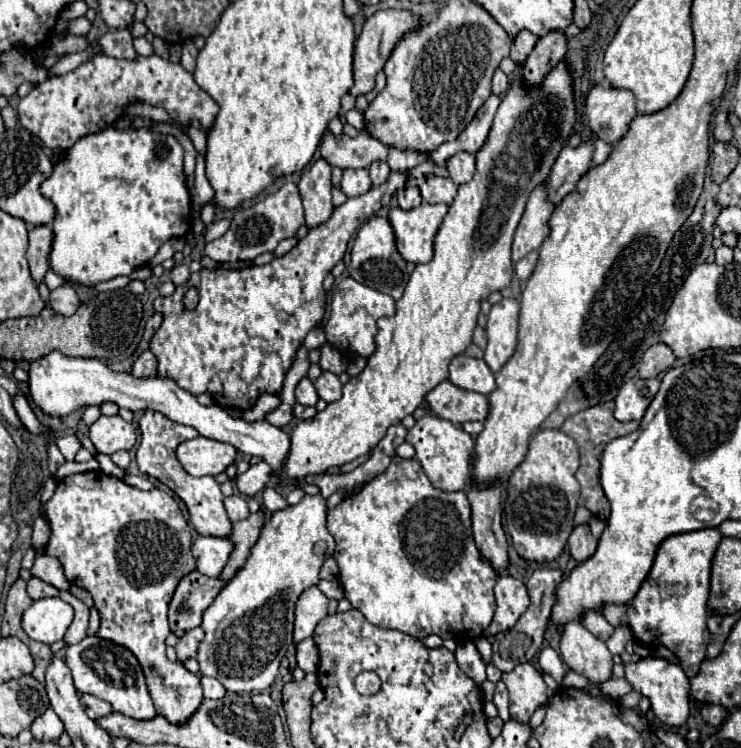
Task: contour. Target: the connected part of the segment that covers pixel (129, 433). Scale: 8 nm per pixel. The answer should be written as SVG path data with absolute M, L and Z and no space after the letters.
M101 416L91 424L89 438L101 454L113 454L117 450L131 450L137 432L121 416Z

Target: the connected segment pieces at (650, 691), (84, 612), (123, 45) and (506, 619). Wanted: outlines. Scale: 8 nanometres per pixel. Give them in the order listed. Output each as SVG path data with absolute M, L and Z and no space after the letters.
M645 658L637 664L625 664L625 678L633 684L633 688L637 692L641 692L645 698L649 698L651 702L651 710L653 714L667 726L683 726L689 718L689 678L685 676L685 672L663 660L663 658Z
M65 590L65 592L61 592L61 598L63 598L65 602L69 602L69 604L75 608L75 618L73 618L71 626L67 628L67 632L65 632L65 636L63 636L65 644L67 644L67 646L71 646L71 644L81 642L81 640L87 636L89 608L87 608L87 606L85 606L81 600L77 600L73 594L69 594L67 590Z
M111 30L107 34L101 34L97 38L99 54L111 56L111 58L131 58L137 56L133 50L133 36L129 30Z
M503 574L497 578L495 600L497 600L497 610L495 610L493 622L485 630L485 636L495 636L499 632L513 628L519 616L529 606L529 594L523 580L517 580L509 574Z

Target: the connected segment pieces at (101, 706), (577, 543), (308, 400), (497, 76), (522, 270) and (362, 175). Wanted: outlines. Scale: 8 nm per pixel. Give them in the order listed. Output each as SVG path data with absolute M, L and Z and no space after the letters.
M83 694L81 696L81 704L85 706L85 712L91 718L103 718L103 716L107 716L107 714L113 712L111 704L107 704L105 700L99 700L99 698L91 696L91 694Z
M579 524L579 526L575 526L573 532L571 532L571 536L569 536L567 546L569 546L571 556L573 556L577 562L587 560L587 558L595 552L595 548L597 548L597 540L595 540L595 536L591 534L589 524Z
M301 378L299 380L299 384L295 388L295 398L297 398L297 402L301 406L315 406L317 404L319 396L317 396L315 386L313 386L313 382L309 378Z
M495 70L495 74L493 74L493 94L497 94L497 96L503 96L505 92L507 92L507 88L509 88L509 80L507 80L507 74L503 74L503 70Z
M533 250L533 252L529 252L523 260L519 260L519 262L515 264L515 274L519 276L521 282L525 282L525 280L531 276L531 272L533 272L533 268L535 268L535 264L537 264L537 258L539 258L539 254L537 254L537 250Z
M347 168L343 170L343 180L341 180L341 190L353 198L353 196L361 196L363 192L367 192L371 188L369 184L371 176L367 168Z

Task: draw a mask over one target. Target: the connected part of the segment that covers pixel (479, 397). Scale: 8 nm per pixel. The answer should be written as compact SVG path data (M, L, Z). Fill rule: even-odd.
M449 380L441 382L425 398L433 414L453 424L463 424L469 420L483 422L489 414L489 400L485 394L463 390Z

